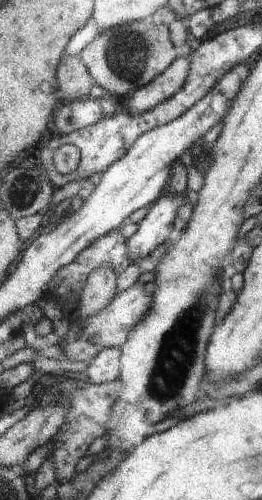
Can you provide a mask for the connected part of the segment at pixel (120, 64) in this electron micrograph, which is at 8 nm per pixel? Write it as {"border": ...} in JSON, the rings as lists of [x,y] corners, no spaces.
{"border":[[[152,18],[108,28],[81,53],[98,85],[121,99],[150,85],[179,57],[168,24],[157,24]]]}

